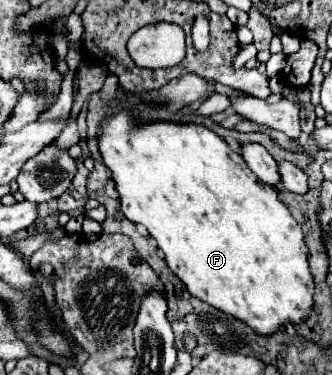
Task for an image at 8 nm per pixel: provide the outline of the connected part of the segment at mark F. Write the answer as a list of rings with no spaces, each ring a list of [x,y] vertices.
[[[120,112],[102,124],[98,146],[120,192],[124,216],[148,228],[164,252],[168,268],[186,284],[194,298],[248,324],[248,328],[260,336],[276,334],[286,324],[300,324],[310,316],[314,280],[308,266],[308,246],[302,228],[278,198],[278,162],[264,146],[244,144],[240,156],[218,134],[204,126],[172,122],[136,126],[130,112]]]

